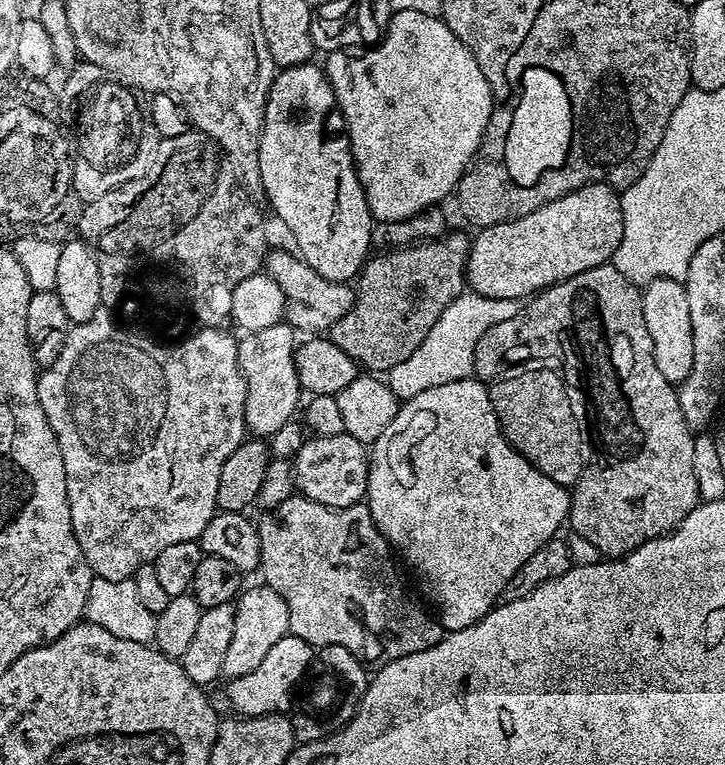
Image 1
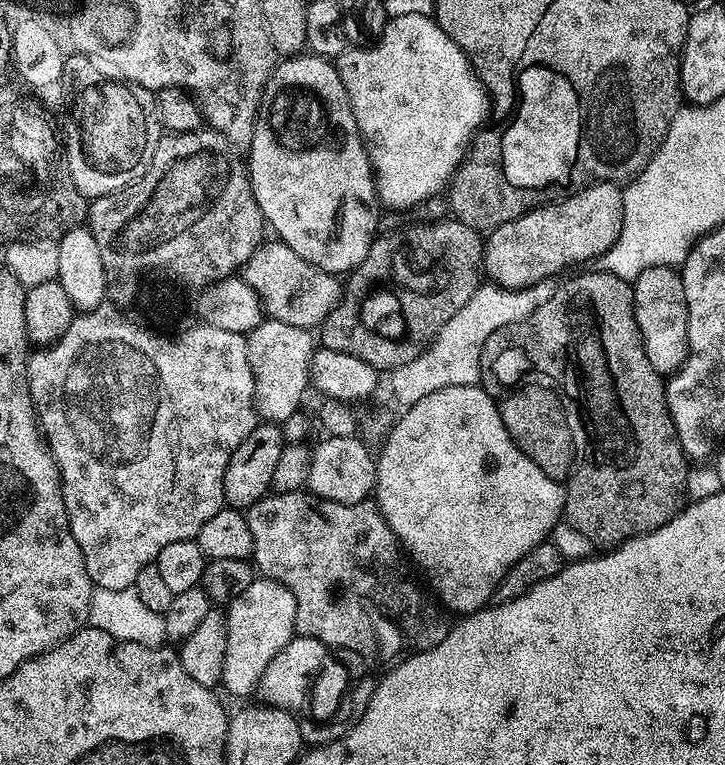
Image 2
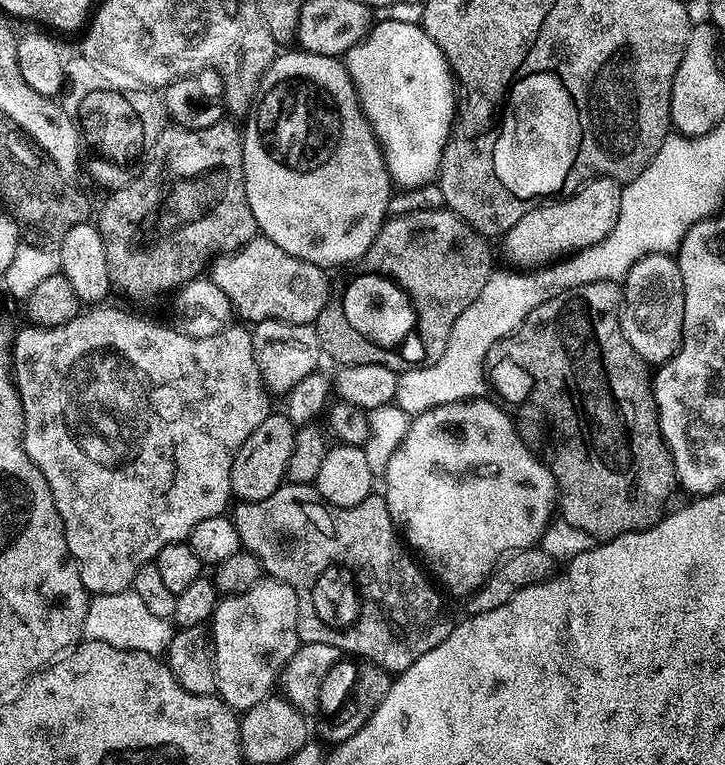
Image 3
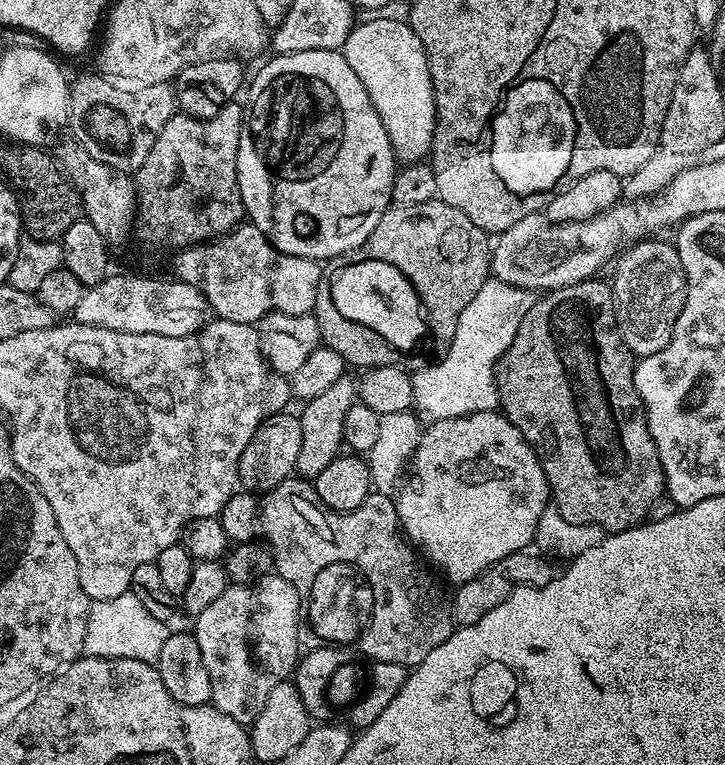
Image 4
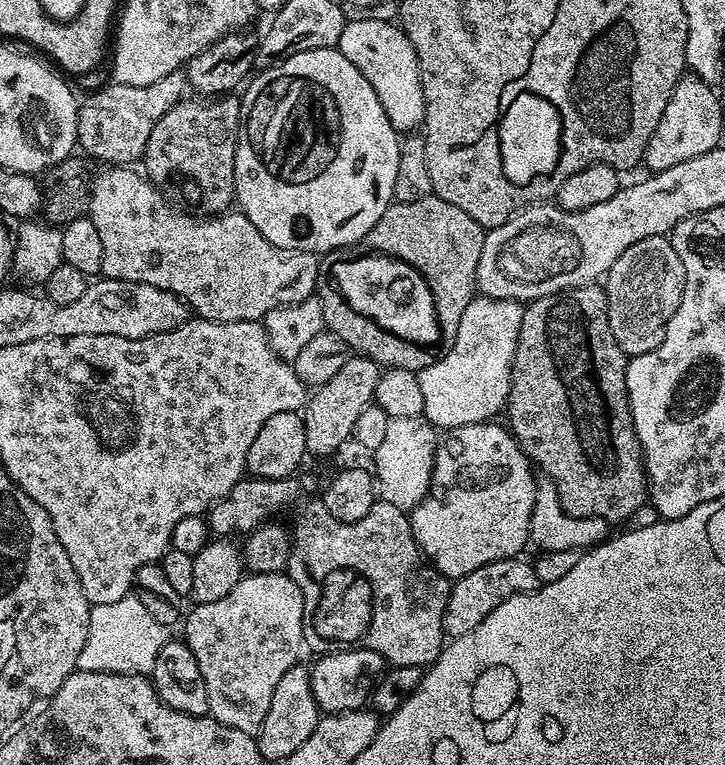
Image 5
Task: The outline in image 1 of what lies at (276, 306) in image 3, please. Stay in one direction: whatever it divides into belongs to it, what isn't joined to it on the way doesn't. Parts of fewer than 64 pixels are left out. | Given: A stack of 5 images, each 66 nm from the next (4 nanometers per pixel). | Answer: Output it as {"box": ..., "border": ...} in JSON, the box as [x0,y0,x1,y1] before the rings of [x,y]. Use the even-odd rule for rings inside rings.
{"box":[266,251,356,334],"border":[[[269,251],[266,256],[266,272],[271,276],[284,295],[284,314],[287,323],[291,324],[297,333],[324,334],[342,318],[355,304],[356,289],[351,283],[322,278],[302,258],[297,258],[291,251]]]}

